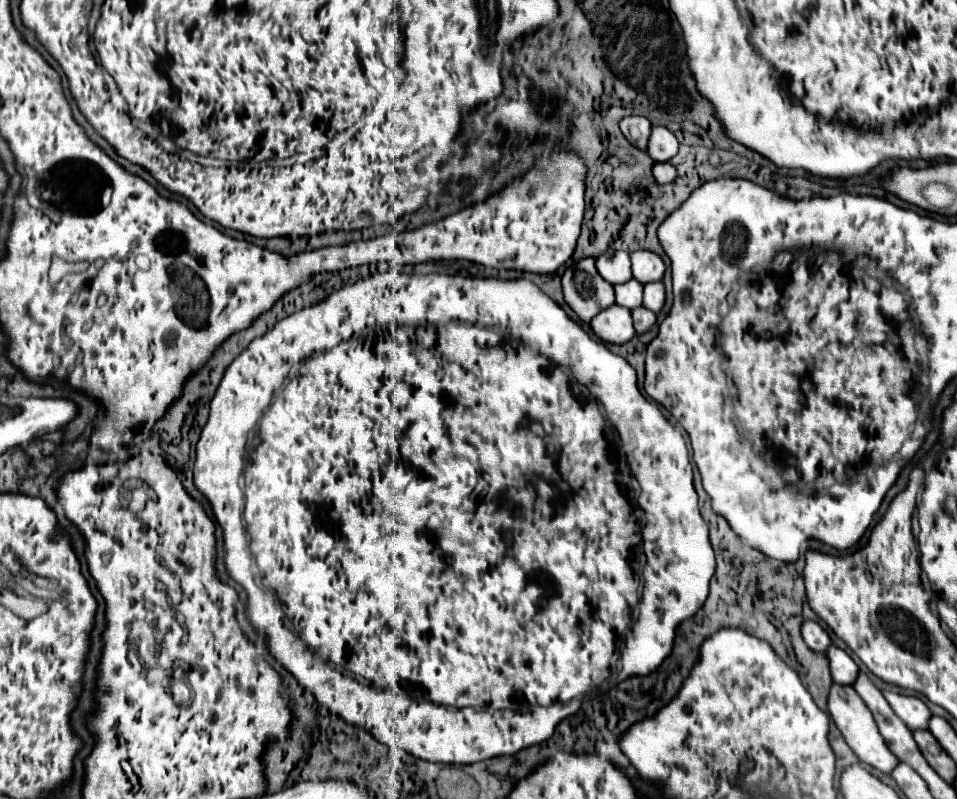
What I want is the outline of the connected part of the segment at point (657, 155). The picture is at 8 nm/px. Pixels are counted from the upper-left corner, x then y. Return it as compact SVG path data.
M653 126L649 146L647 146L649 156L655 162L667 162L677 154L677 150L679 150L679 140L673 136L673 132L661 126Z

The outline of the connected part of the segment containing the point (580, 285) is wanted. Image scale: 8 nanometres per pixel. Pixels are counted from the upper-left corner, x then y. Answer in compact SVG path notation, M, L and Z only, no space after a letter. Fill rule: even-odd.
M583 258L563 272L563 294L565 302L575 310L575 314L583 322L591 322L593 316L615 304L615 288L601 278L601 274L595 268L595 258Z

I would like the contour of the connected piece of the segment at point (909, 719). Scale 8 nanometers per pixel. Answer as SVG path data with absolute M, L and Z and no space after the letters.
M883 692L887 702L891 704L891 708L895 710L895 714L911 728L929 728L929 720L931 720L931 710L927 708L927 704L917 698L917 696L905 696L905 694L895 694L895 692Z

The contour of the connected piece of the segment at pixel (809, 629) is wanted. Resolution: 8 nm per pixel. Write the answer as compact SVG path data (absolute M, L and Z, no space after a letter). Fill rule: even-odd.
M805 620L803 626L801 626L801 632L803 632L805 644L807 644L813 652L825 654L825 648L831 646L829 634L827 634L817 622L813 622L813 620Z

